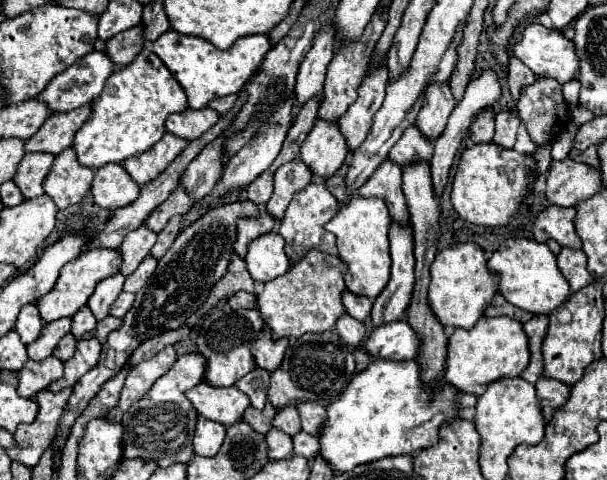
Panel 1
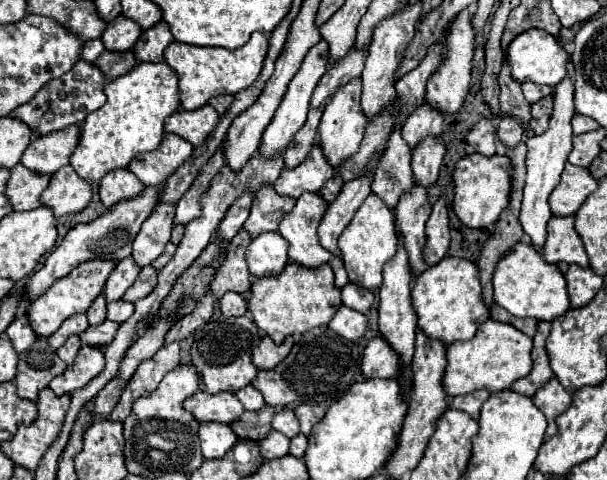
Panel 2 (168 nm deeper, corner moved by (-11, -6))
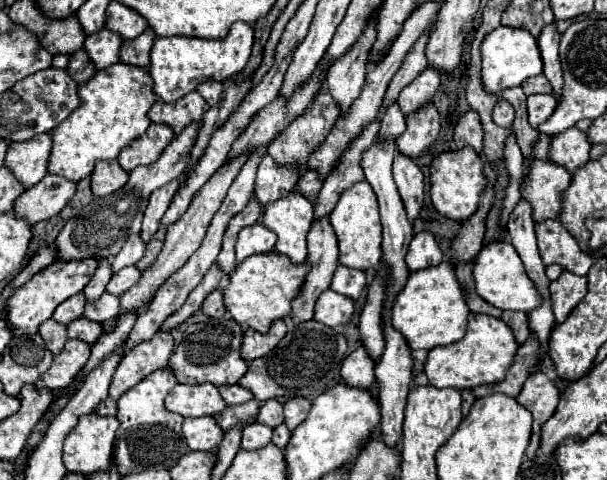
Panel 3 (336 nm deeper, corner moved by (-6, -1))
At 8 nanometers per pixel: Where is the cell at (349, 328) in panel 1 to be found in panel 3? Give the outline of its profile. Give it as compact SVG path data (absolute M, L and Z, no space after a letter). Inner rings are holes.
M324 290L316 302L314 320L322 322L330 328L338 328L350 322L354 314L354 302L342 294L334 294L334 290Z

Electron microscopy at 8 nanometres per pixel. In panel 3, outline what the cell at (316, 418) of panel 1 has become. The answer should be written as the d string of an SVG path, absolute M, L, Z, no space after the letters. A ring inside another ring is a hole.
M292 398L292 400L288 400L284 404L284 418L286 418L284 424L290 430L294 430L308 416L310 408L312 408L312 404L306 398Z

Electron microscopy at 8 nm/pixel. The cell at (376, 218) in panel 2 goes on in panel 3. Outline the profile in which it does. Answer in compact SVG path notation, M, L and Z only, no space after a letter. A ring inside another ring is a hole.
M358 182L342 192L336 208L330 214L330 224L338 236L340 248L340 264L356 270L376 268L382 256L380 242L382 242L382 224L378 214L378 204L374 198L374 190L368 182Z

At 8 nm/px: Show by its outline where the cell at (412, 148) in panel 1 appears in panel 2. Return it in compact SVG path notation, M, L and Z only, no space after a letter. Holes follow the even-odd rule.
M421 103L403 123L403 139L409 147L415 147L425 137L439 137L441 135L441 123L443 115L435 111L435 107L429 107L427 103Z

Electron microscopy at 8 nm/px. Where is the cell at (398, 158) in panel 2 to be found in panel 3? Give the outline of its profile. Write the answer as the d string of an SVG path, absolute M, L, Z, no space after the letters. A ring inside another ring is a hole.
M392 104L386 114L384 114L384 120L382 120L382 126L380 126L380 132L378 132L378 138L382 140L396 140L402 132L406 130L406 118L402 116L402 112L398 110L398 104Z

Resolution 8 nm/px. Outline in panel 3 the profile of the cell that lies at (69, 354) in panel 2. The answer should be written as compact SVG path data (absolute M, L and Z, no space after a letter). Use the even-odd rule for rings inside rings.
M54 320L44 322L44 324L40 326L40 336L44 338L46 348L50 348L50 350L52 350L52 354L58 354L58 352L64 348L66 340L68 340L66 326L62 326L62 324L54 322Z

